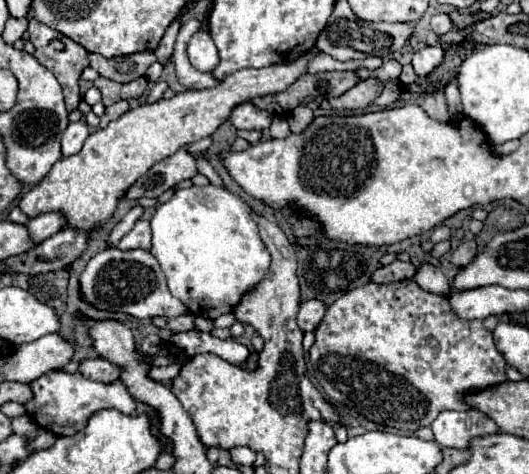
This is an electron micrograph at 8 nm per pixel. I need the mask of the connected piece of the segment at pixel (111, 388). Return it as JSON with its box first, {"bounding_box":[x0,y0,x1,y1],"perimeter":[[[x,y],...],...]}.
{"bounding_box":[26,370,136,436],"perimeter":[[[52,370],[40,376],[38,380],[34,380],[30,386],[34,390],[34,400],[26,404],[28,416],[40,428],[50,430],[58,436],[74,436],[74,432],[80,432],[86,426],[86,420],[94,412],[104,410],[104,408],[114,408],[126,416],[130,416],[136,410],[134,398],[128,394],[126,386],[120,380],[104,384],[104,382],[94,382],[94,380],[84,378],[80,372],[66,374],[62,370]]]}

